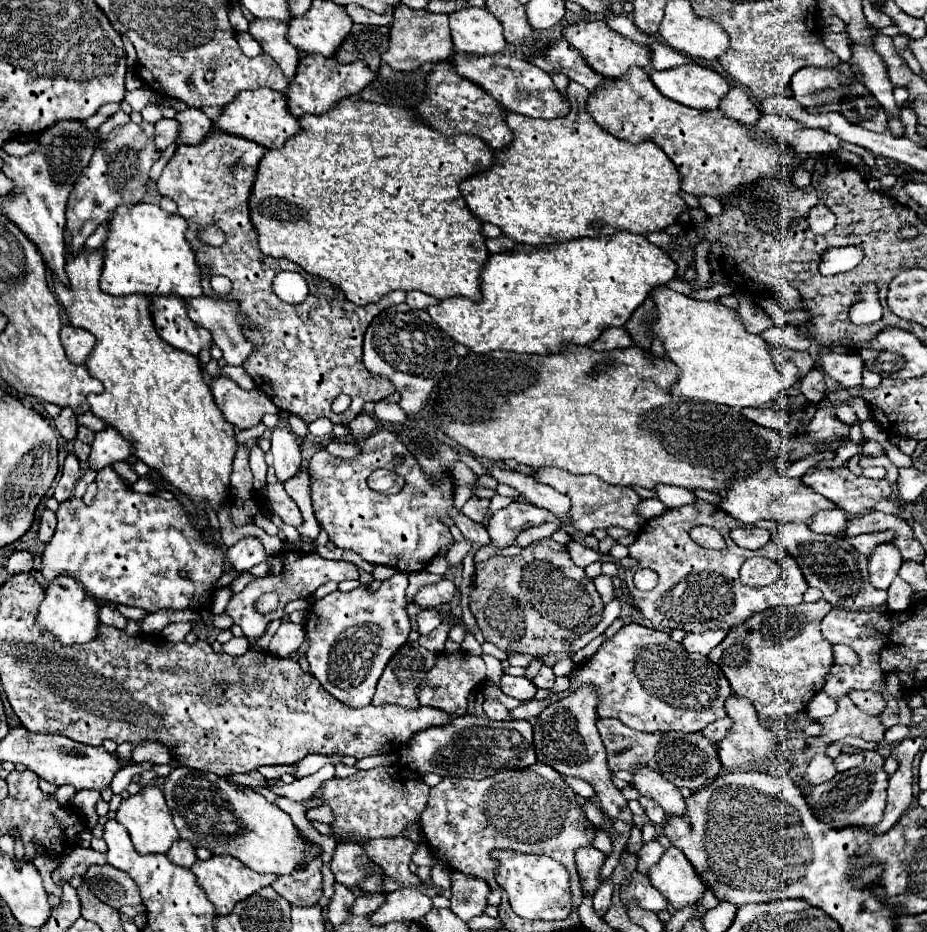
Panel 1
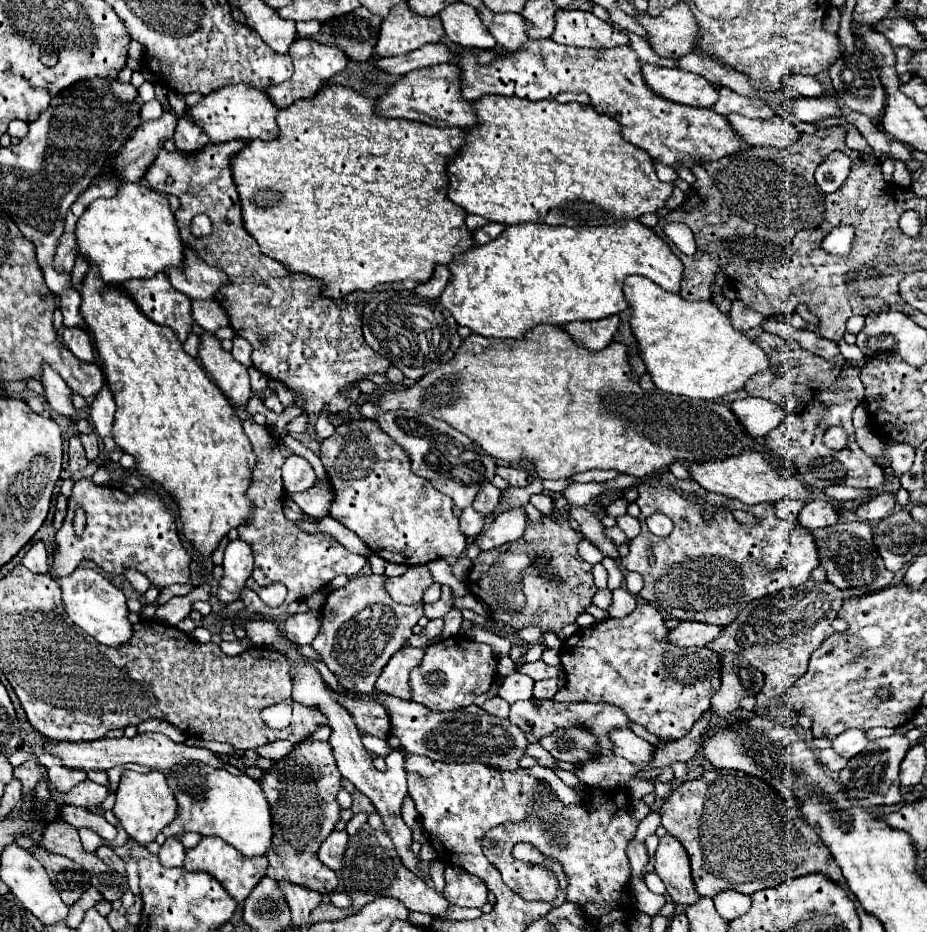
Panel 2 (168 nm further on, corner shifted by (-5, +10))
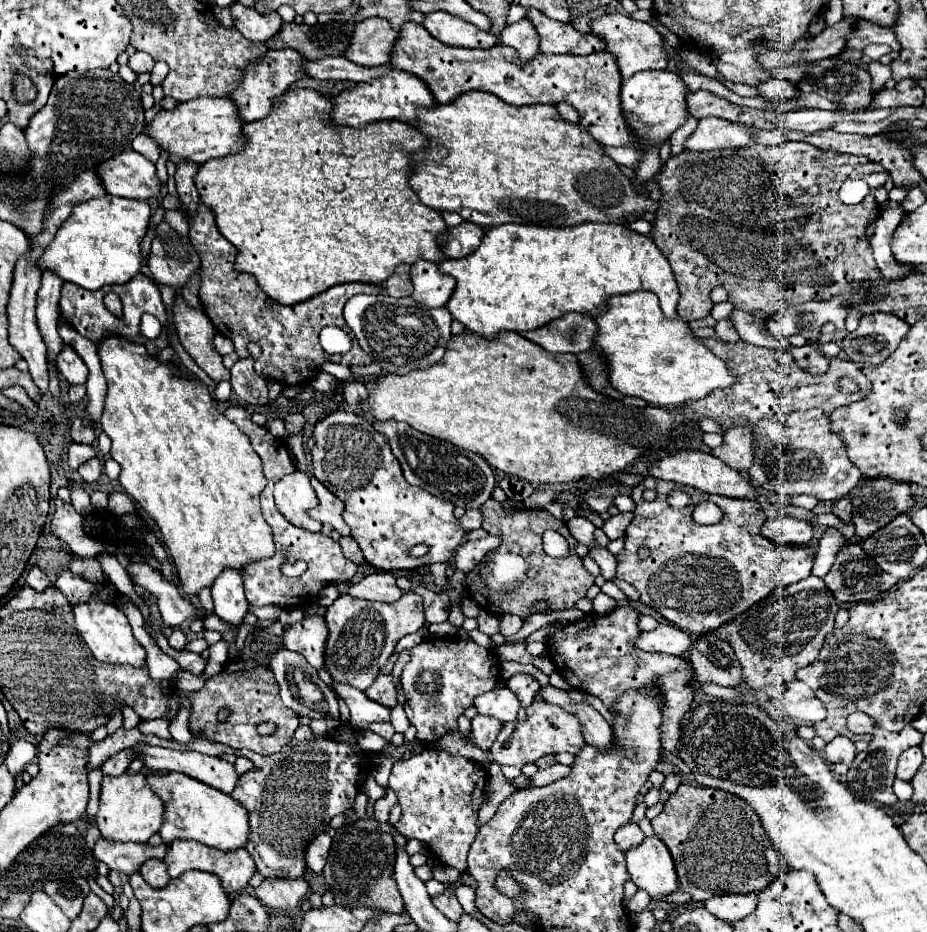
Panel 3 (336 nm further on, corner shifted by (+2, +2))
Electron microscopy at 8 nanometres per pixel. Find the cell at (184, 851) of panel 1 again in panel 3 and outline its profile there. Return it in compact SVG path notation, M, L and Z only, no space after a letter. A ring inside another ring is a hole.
M150 858L144 862L144 866L140 868L140 874L142 878L154 886L154 888L162 888L168 884L170 876L168 876L168 868L166 868L166 862L160 860L160 858Z

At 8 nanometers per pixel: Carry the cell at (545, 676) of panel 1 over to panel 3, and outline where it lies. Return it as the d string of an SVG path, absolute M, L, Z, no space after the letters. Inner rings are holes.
M514 674L514 676L506 682L506 686L508 686L514 694L518 694L520 704L522 704L524 708L532 702L534 694L540 690L538 680L536 680L534 676L530 676L530 674Z

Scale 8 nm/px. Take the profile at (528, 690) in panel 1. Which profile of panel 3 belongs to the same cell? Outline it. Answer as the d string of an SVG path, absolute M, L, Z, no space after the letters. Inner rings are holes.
M506 686L500 690L490 690L480 694L474 700L474 706L480 714L488 714L498 718L502 724L516 720L518 710L520 710L520 700L516 698L516 694L512 690L508 690Z

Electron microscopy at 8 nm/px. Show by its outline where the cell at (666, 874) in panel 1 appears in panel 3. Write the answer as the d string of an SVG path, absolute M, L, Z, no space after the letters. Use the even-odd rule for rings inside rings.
M644 838L644 842L626 852L626 864L632 882L646 890L652 900L662 900L678 888L674 860L660 838Z

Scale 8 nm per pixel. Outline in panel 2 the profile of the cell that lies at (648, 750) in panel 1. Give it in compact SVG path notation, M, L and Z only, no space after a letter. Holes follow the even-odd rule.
M525 700L525 702L515 702L511 706L511 714L509 714L509 722L519 726L519 730L523 730L525 738L529 740L529 744L539 742L539 738L543 736L551 736L557 730L565 730L571 726L583 726L587 728L599 742L601 748L611 750L613 744L609 740L609 730L611 728L627 728L629 726L629 718L623 710L619 710L617 706L611 704L591 704L591 702L553 702L553 700Z

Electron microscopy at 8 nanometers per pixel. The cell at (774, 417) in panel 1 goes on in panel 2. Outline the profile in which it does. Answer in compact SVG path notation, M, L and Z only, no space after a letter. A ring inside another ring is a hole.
M747 396L731 402L729 408L739 418L743 432L751 438L767 436L783 420L783 410L777 404L763 398Z

